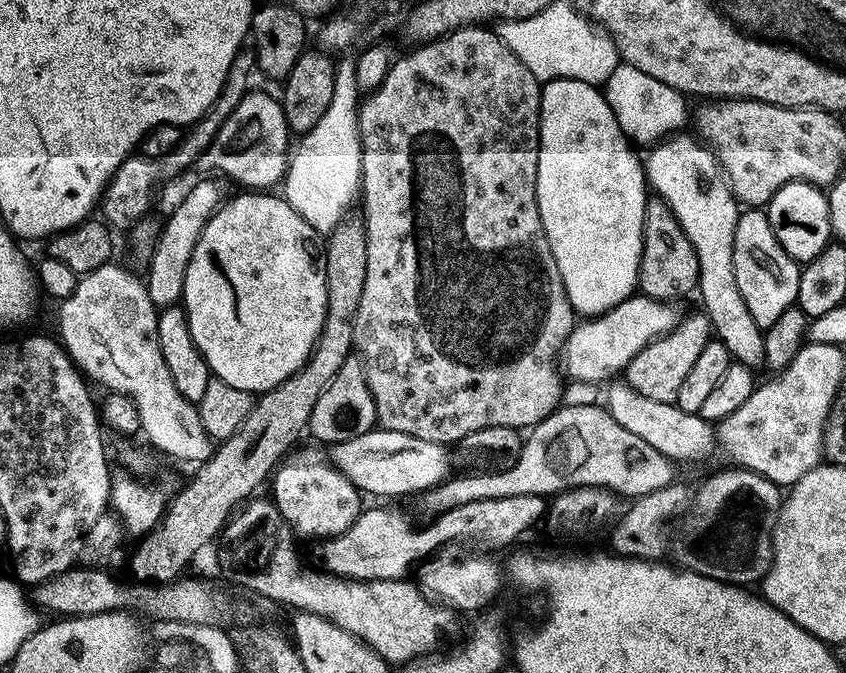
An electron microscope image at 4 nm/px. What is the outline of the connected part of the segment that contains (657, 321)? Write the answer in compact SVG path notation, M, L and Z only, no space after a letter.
M633 294L618 306L611 308L603 316L584 318L573 327L568 339L564 341L562 360L563 371L569 372L572 380L604 382L611 372L627 369L628 364L652 341L671 332L678 323L678 315L668 302L651 300L643 294Z

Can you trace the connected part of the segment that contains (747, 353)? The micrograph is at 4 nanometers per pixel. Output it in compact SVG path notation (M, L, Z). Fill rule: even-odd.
M684 133L667 137L650 150L652 152L644 160L645 181L649 189L666 202L665 207L673 213L695 248L699 264L696 288L715 337L722 341L737 363L756 368L764 362L764 332L746 309L734 275L734 229L740 206L711 149Z

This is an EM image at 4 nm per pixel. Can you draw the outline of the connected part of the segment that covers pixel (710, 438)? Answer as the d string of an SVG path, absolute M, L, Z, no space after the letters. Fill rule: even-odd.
M626 382L620 384L607 385L606 391L602 396L603 407L608 409L608 412L614 418L614 422L618 422L618 426L623 426L626 430L630 430L630 434L638 434L638 438L642 438L642 442L650 442L650 446L654 446L654 450L658 450L663 456L668 457L673 462L679 460L704 460L717 447L717 433L714 431L713 425L701 418L695 412L684 412L676 407L675 403L669 402L663 404L657 400L646 398L640 392L631 388Z

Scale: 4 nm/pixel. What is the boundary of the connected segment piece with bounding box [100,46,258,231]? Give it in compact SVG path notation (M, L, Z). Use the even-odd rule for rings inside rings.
M246 46L236 52L234 62L231 63L230 70L227 72L227 78L224 79L223 90L218 98L212 104L212 107L189 127L187 132L181 137L179 145L170 153L163 155L161 158L149 159L139 154L124 160L119 170L115 172L110 179L108 187L104 191L100 210L105 223L113 229L130 230L135 227L140 220L149 215L149 208L154 204L157 188L165 182L173 180L174 177L180 176L181 173L189 171L200 159L216 138L218 130L222 123L234 112L234 107L238 106L242 98L250 90L250 80L252 74L257 71L258 60L257 54L253 47Z

